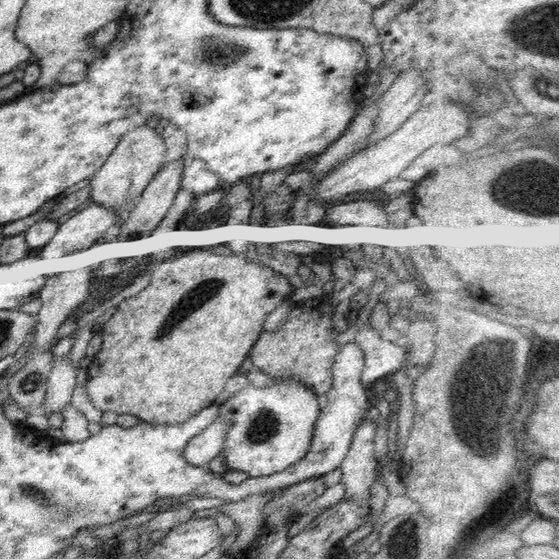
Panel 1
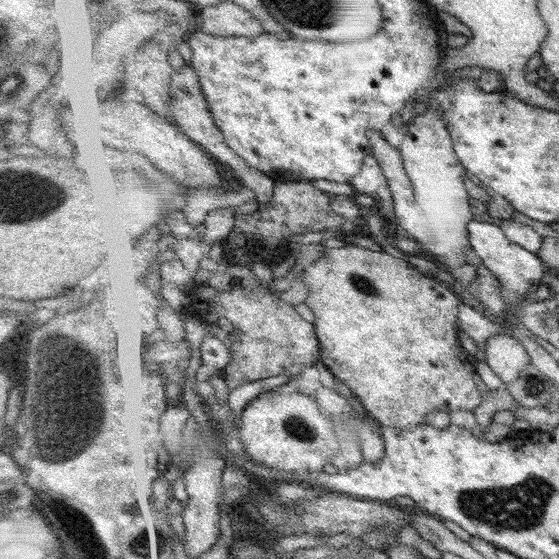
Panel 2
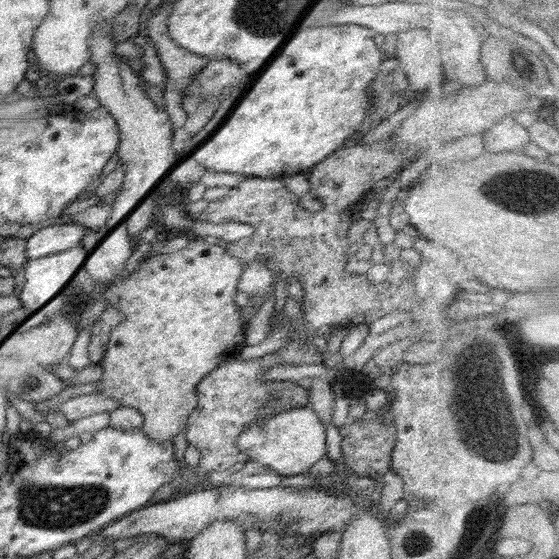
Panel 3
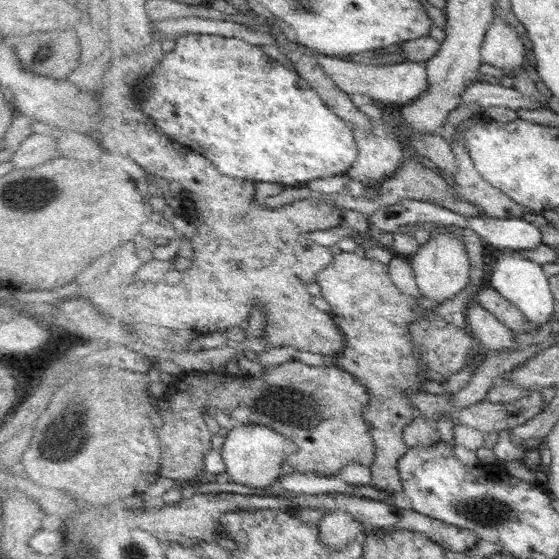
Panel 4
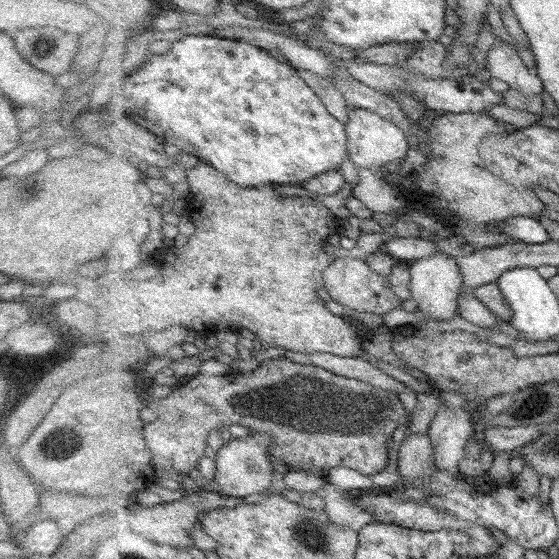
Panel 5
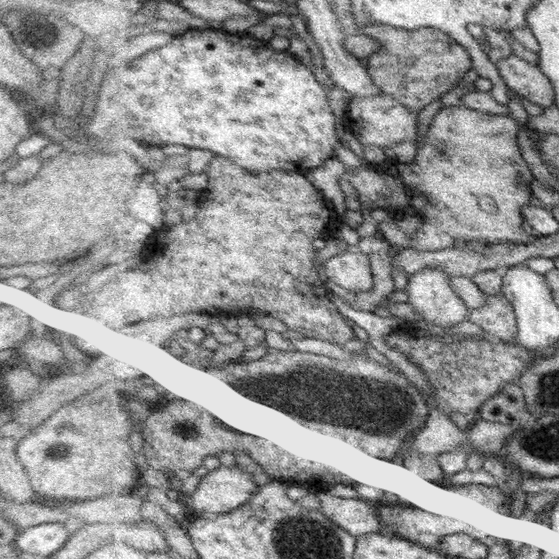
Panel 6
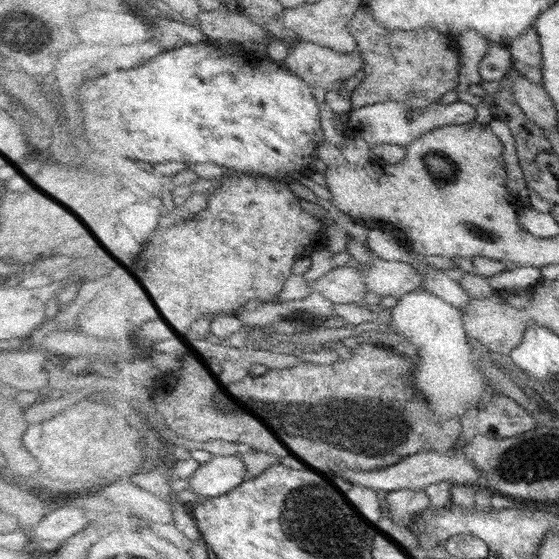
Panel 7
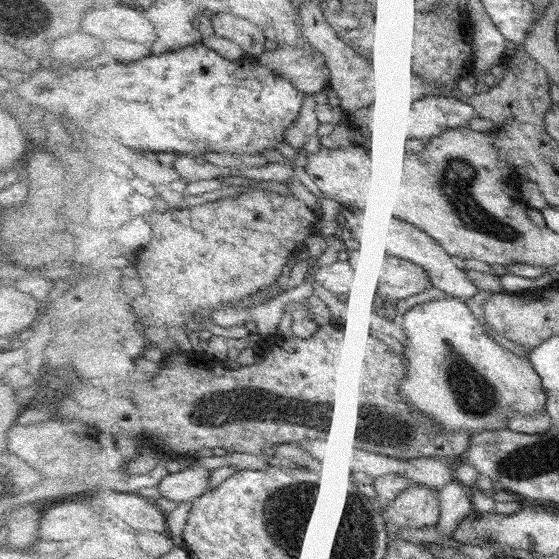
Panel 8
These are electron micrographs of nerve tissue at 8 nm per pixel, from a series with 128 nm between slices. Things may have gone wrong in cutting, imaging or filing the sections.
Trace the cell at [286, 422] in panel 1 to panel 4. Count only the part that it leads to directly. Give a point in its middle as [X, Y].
[255, 455]

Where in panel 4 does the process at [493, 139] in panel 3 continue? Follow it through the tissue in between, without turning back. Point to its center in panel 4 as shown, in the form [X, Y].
[35, 151]

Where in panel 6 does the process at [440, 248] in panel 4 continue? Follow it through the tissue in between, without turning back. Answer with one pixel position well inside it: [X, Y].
[430, 292]

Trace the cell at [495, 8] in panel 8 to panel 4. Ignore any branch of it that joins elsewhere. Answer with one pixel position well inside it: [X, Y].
[338, 12]

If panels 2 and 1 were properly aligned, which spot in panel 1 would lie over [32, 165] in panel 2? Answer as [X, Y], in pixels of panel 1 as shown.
[516, 156]

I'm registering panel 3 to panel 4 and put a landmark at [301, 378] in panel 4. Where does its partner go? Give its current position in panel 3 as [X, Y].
[250, 372]

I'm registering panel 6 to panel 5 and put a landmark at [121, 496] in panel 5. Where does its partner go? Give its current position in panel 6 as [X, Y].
[118, 504]

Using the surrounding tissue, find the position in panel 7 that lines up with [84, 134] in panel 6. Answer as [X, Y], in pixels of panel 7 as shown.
[75, 147]

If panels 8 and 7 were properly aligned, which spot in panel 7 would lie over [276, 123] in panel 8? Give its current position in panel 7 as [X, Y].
[284, 130]

